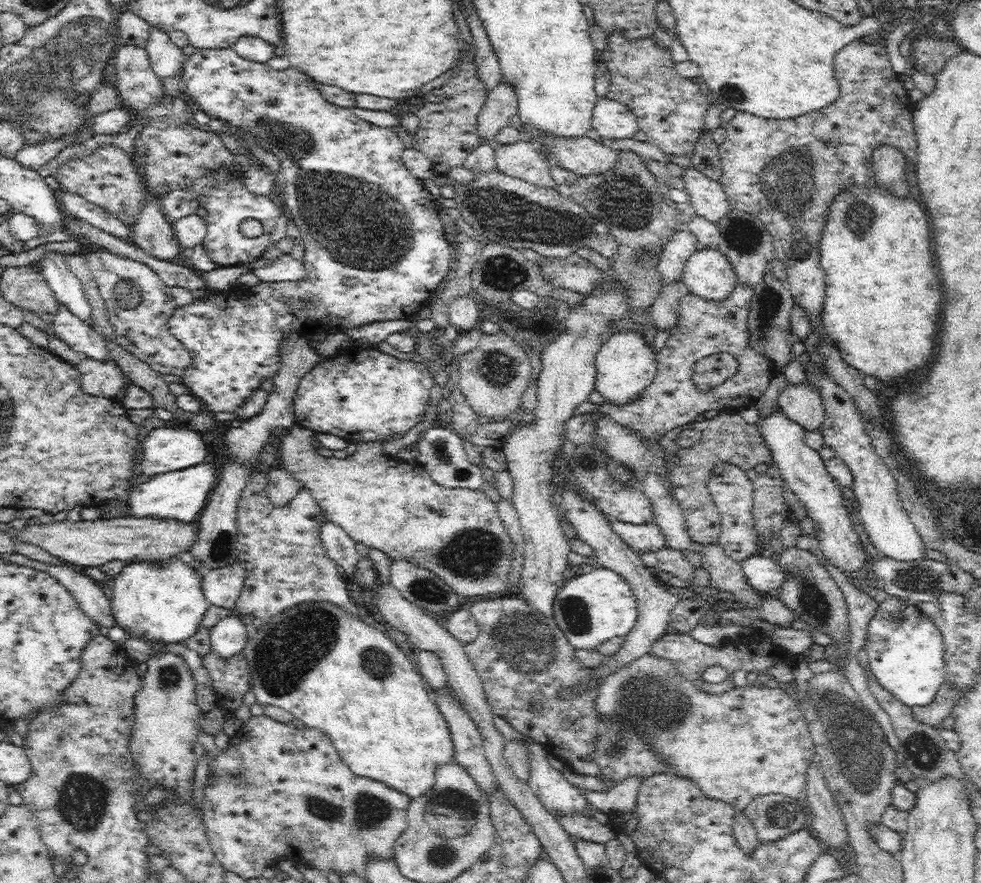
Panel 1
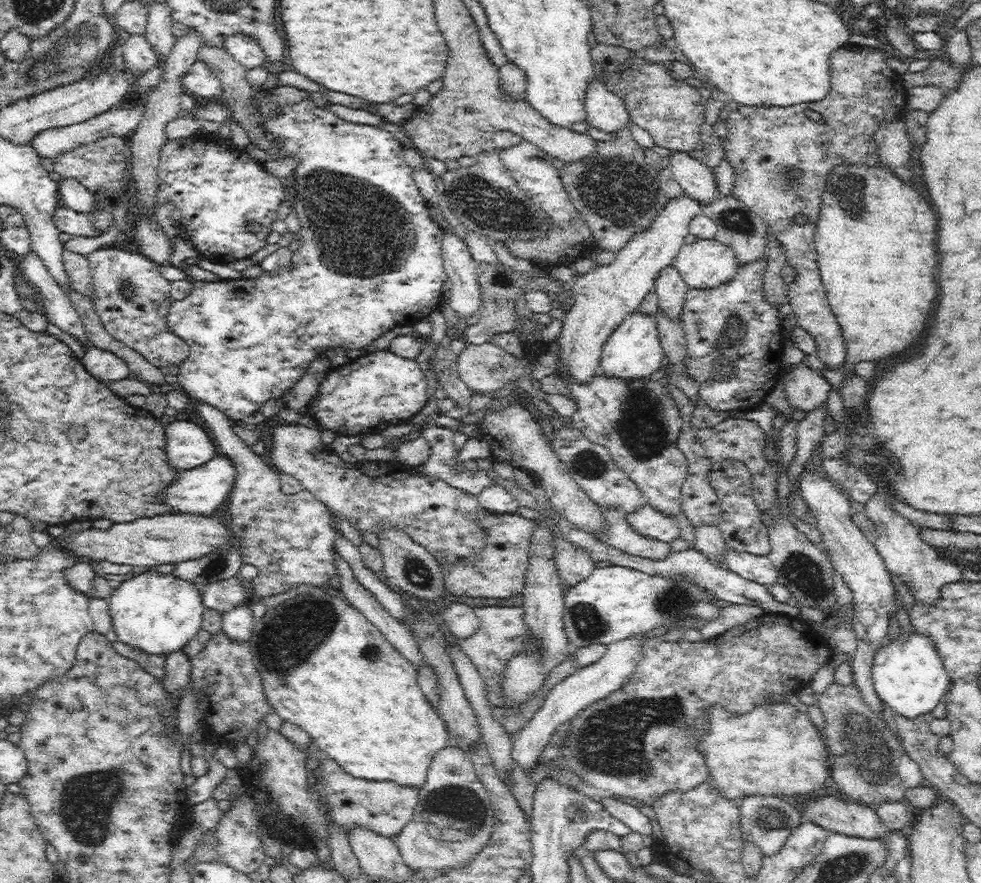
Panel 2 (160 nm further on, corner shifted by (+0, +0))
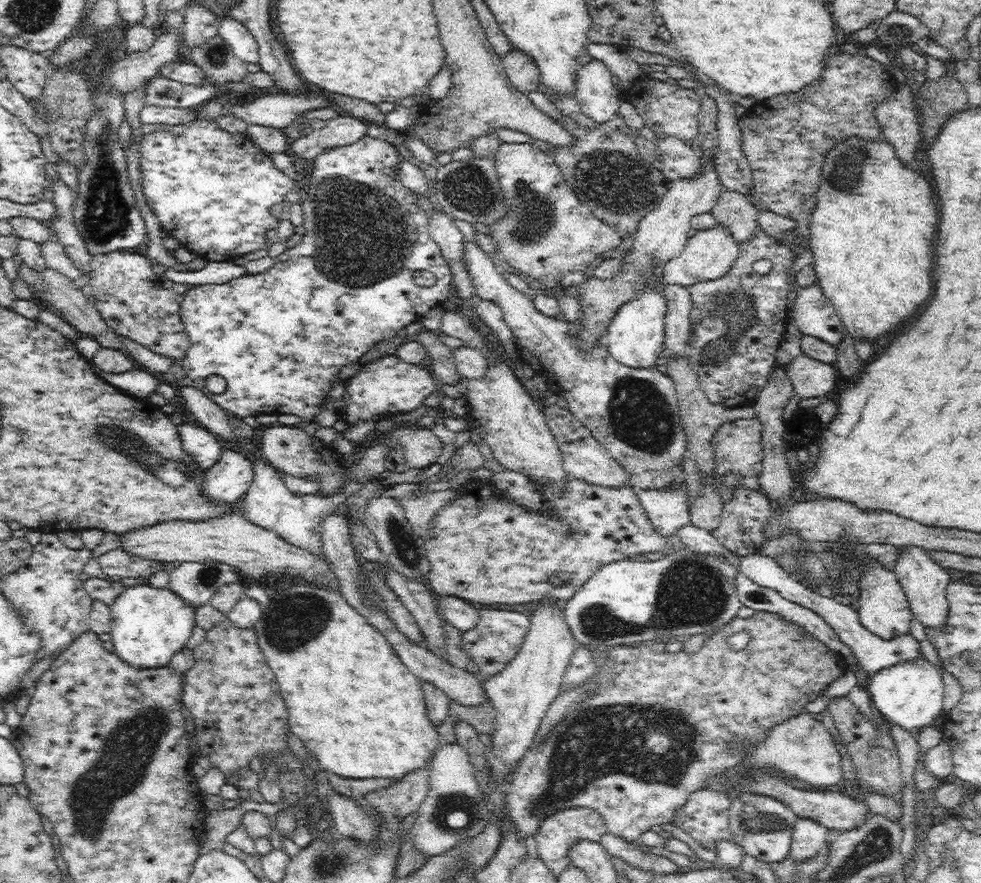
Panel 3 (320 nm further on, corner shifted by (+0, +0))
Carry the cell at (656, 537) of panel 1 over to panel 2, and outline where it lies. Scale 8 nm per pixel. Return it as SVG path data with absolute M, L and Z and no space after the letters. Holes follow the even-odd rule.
M645 502L638 510L627 514L627 520L640 535L650 539L670 543L680 536L680 528L676 517L670 517L656 511Z

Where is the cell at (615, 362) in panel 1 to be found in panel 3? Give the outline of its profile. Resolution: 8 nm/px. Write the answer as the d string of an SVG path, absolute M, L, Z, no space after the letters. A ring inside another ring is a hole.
M646 287L634 300L625 302L609 320L603 344L609 354L630 368L654 367L656 359L664 354L665 320L668 301L662 288Z

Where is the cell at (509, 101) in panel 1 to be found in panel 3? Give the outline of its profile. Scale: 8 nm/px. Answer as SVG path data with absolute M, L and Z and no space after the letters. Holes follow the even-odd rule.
M512 48L502 60L506 75L519 92L528 95L537 91L541 84L541 75L530 55Z

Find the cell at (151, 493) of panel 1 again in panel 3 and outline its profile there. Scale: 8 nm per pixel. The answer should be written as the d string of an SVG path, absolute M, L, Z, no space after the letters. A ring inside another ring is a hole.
M222 451L218 462L204 472L200 493L216 504L237 504L254 480L252 462L245 452Z

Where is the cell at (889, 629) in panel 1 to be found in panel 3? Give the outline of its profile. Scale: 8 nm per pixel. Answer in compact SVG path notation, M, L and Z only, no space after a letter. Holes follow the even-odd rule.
M920 656L916 660L900 662L882 668L866 680L866 690L874 706L894 724L916 732L932 725L932 720L943 712L944 681L941 669Z

